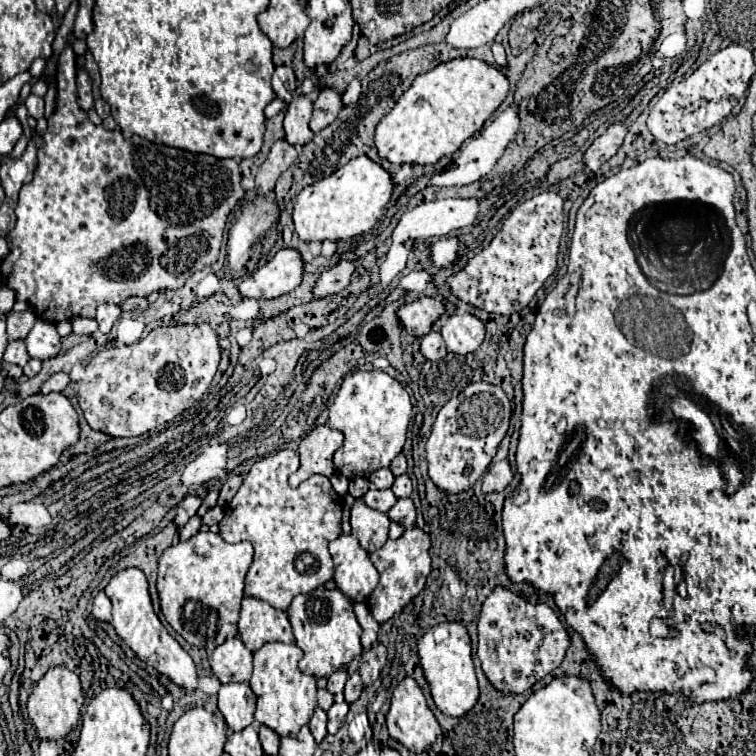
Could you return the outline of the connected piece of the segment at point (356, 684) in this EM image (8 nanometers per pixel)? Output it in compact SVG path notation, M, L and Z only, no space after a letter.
M359 674L349 676L349 680L347 680L347 684L345 684L345 702L347 702L347 704L353 704L353 702L359 698L361 690L363 690L361 676L359 676Z

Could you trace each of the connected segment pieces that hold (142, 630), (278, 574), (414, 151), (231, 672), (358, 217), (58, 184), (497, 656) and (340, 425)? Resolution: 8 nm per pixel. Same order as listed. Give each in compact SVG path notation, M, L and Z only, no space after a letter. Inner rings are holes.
M127 568L117 572L111 582L105 586L105 594L109 596L113 604L113 620L111 626L115 628L117 636L137 654L139 660L145 660L147 664L153 664L153 668L167 676L171 682L185 690L197 688L197 672L191 656L179 646L175 638L165 630L159 616L153 612L151 598L147 592L147 578L139 568Z
M279 450L257 460L243 476L241 488L237 490L231 504L225 508L225 516L219 522L219 536L225 542L237 544L241 540L249 540L255 548L253 564L245 578L245 596L265 600L279 610L287 610L297 594L307 594L333 578L333 560L327 544L341 534L341 498L333 490L329 478L315 474L299 488L291 488L287 484L287 478L295 472L297 466L299 454L293 450Z
M453 58L419 74L375 130L379 156L393 164L435 164L443 156L455 154L467 138L483 128L483 122L505 100L507 90L505 72L479 58Z
M239 636L225 640L209 656L211 670L219 678L221 684L249 682L251 670L253 670L251 660L253 660L253 654L245 648L245 644L241 642Z
M357 156L335 174L309 184L295 200L293 222L301 240L347 240L371 230L393 194L393 176L371 158Z
M71 34L67 48L57 60L55 114L49 118L45 144L37 152L39 164L35 176L19 190L15 208L17 222L7 234L9 254L1 262L3 284L15 290L17 300L29 302L37 318L51 324L73 320L77 316L95 318L99 304L121 304L129 296L147 298L151 292L181 288L195 272L217 262L227 216L245 194L241 188L239 162L233 158L221 160L207 154L191 154L153 144L139 136L125 140L121 130L95 126L77 104L77 66L75 52L71 50L73 40L75 36ZM121 254L147 254L145 260L149 260L149 266L143 262L141 268L137 264L135 270L123 272Z
M497 586L483 602L479 614L477 656L487 680L495 686L495 690L523 694L563 662L567 648L569 636L547 604L533 606L503 586Z
M357 370L343 378L343 384L329 408L327 426L343 432L345 442L335 452L335 472L353 480L369 478L379 468L387 468L401 454L411 418L411 398L405 388L385 372Z

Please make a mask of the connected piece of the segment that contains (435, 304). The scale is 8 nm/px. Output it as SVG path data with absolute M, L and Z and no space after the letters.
M423 296L423 298L417 298L417 300L411 302L411 304L401 306L401 308L397 310L397 318L401 320L403 328L405 328L409 334L421 338L421 336L425 336L425 334L431 330L433 322L435 322L443 312L445 312L443 302L439 302L439 300L435 300L435 298Z

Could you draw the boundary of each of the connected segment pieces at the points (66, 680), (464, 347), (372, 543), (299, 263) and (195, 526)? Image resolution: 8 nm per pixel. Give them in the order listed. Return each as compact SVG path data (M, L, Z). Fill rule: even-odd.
M51 668L35 686L27 700L27 714L35 726L35 736L39 740L61 740L65 738L81 718L81 706L83 706L83 692L81 682L75 672L69 668Z
M453 314L443 322L441 336L449 352L471 354L481 346L485 338L485 326L473 314L461 314L461 316Z
M357 500L351 508L351 528L353 536L359 540L363 550L369 554L379 550L387 542L389 518L383 512L371 510L363 500Z
M281 248L255 274L239 284L243 298L277 298L295 290L303 280L303 258L295 248Z
M193 516L181 530L179 530L179 540L187 540L191 536L195 536L199 532L199 526L201 526L201 518L199 516Z

